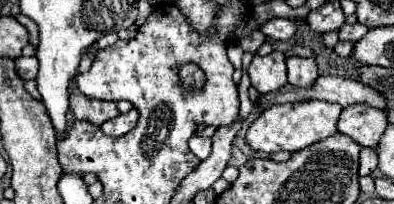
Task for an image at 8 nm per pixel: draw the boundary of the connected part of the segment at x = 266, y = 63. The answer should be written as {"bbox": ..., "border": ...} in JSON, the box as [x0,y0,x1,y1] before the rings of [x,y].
{"bbox":[248,52,286,94],"border":[[[270,52],[268,56],[254,56],[248,68],[252,86],[260,94],[276,92],[286,84],[286,56],[282,52]]]}

